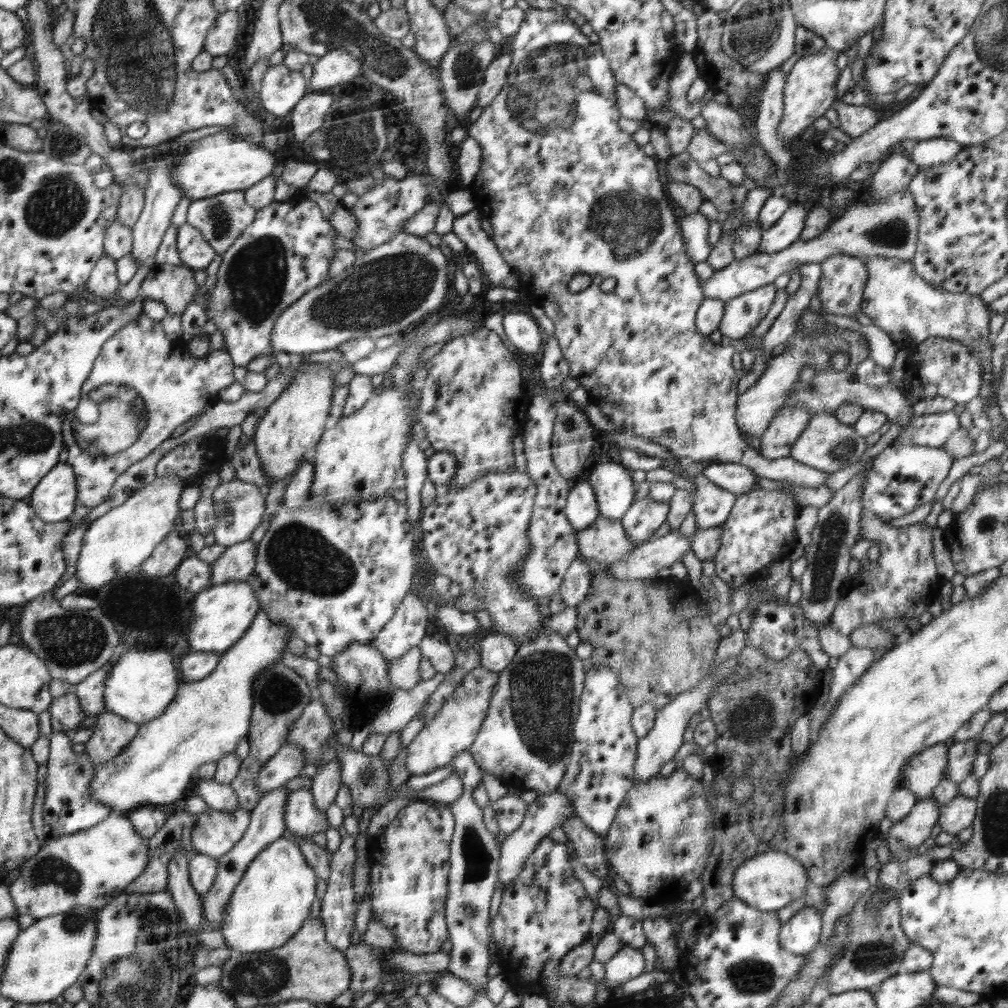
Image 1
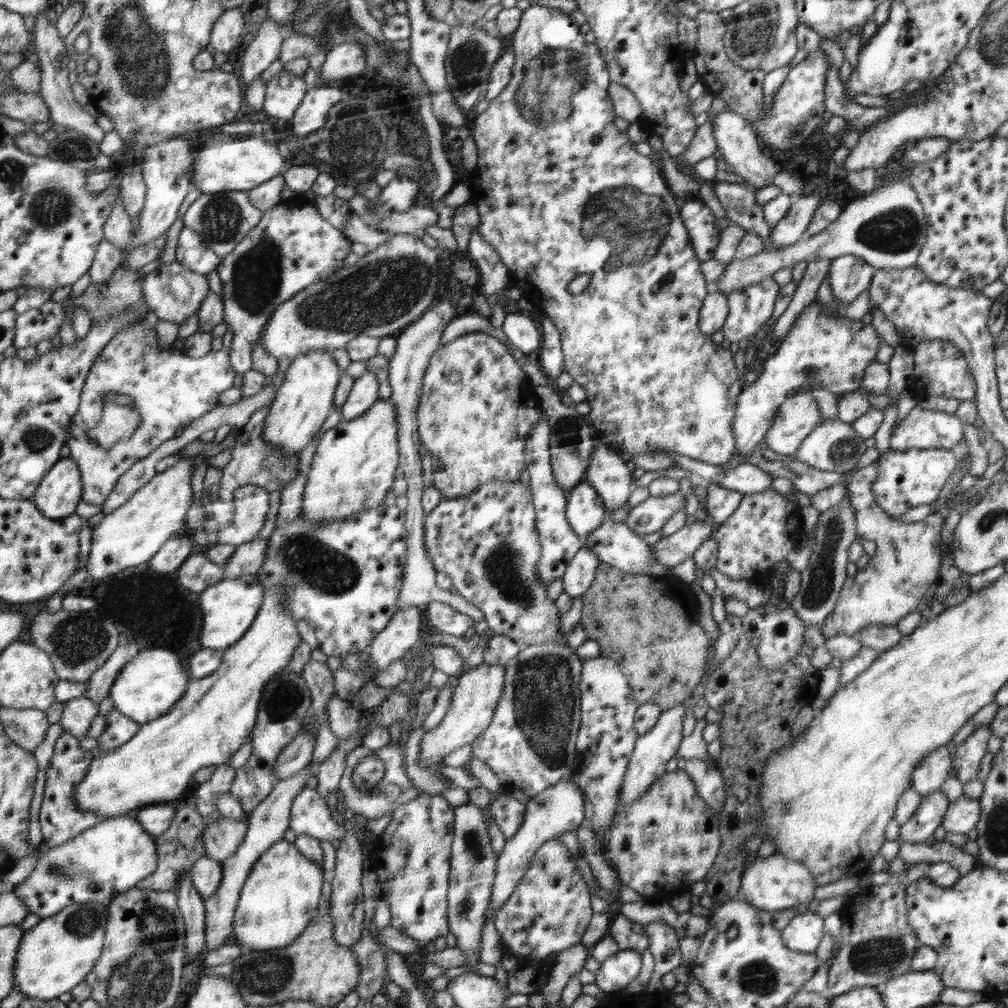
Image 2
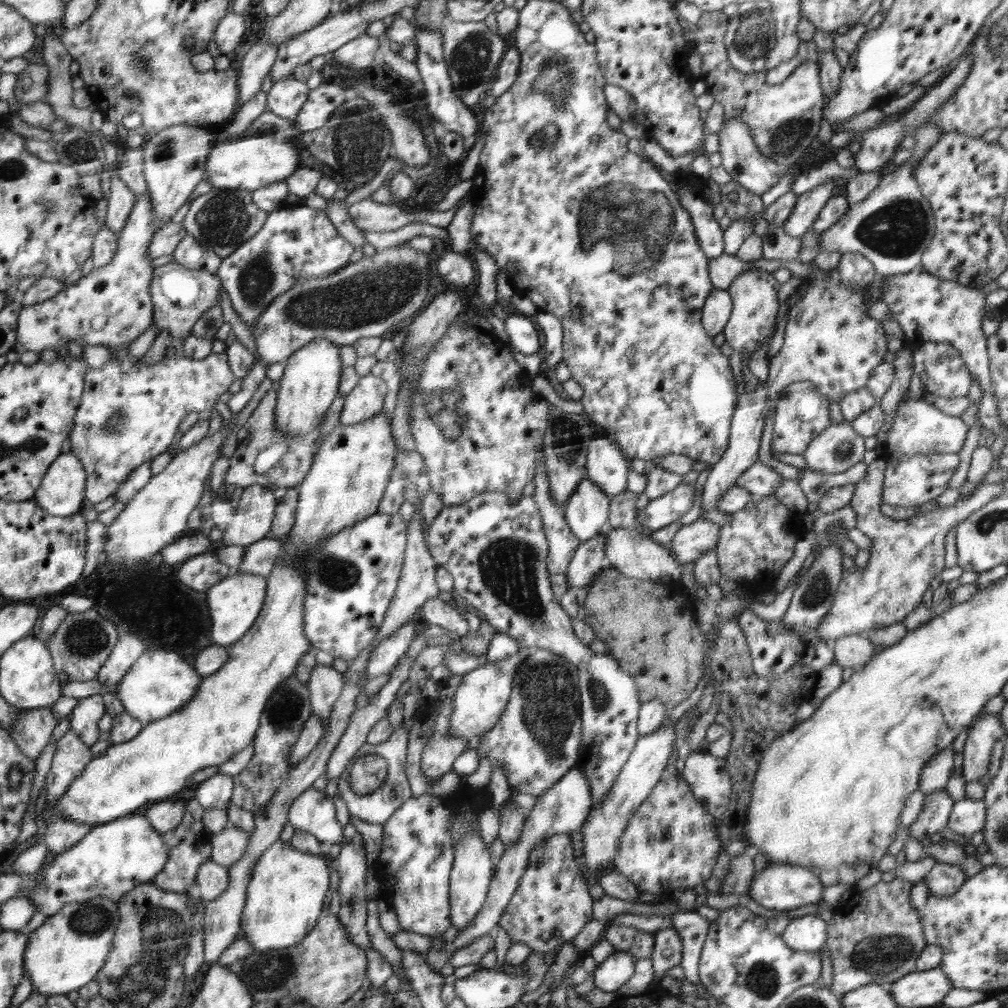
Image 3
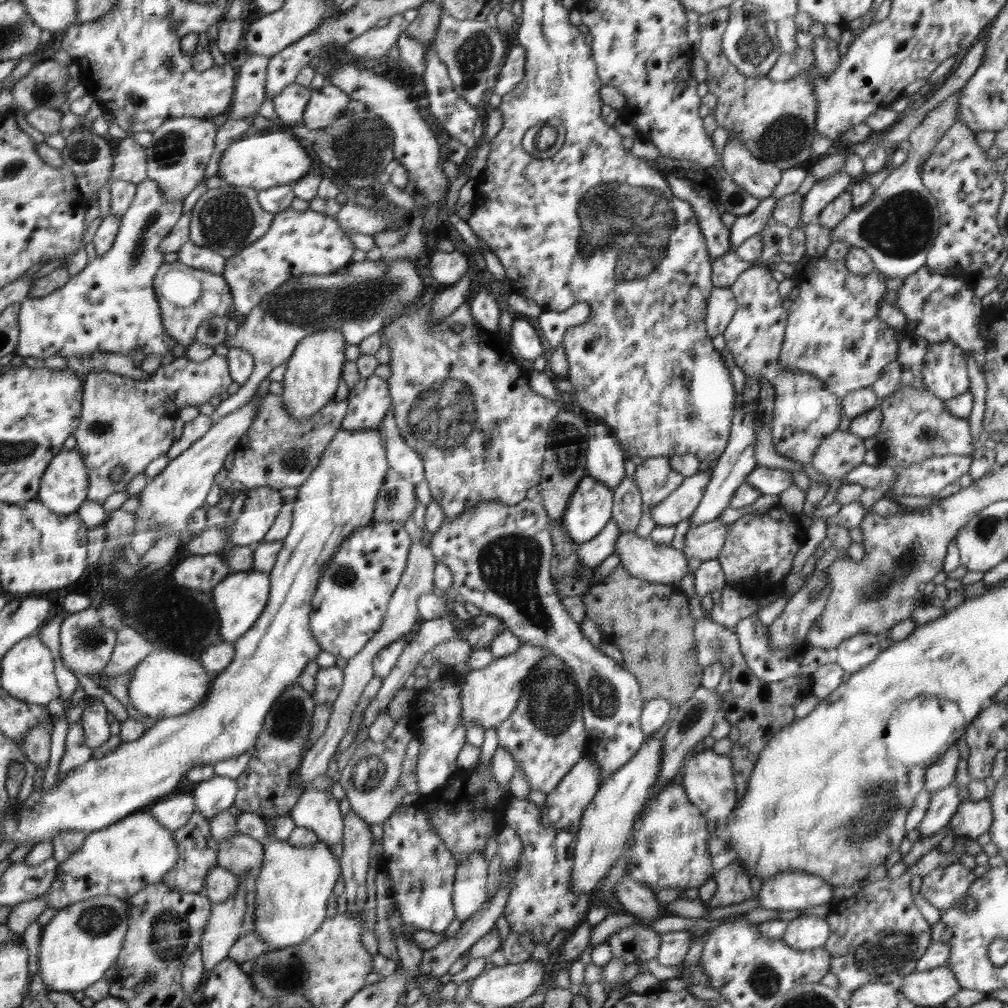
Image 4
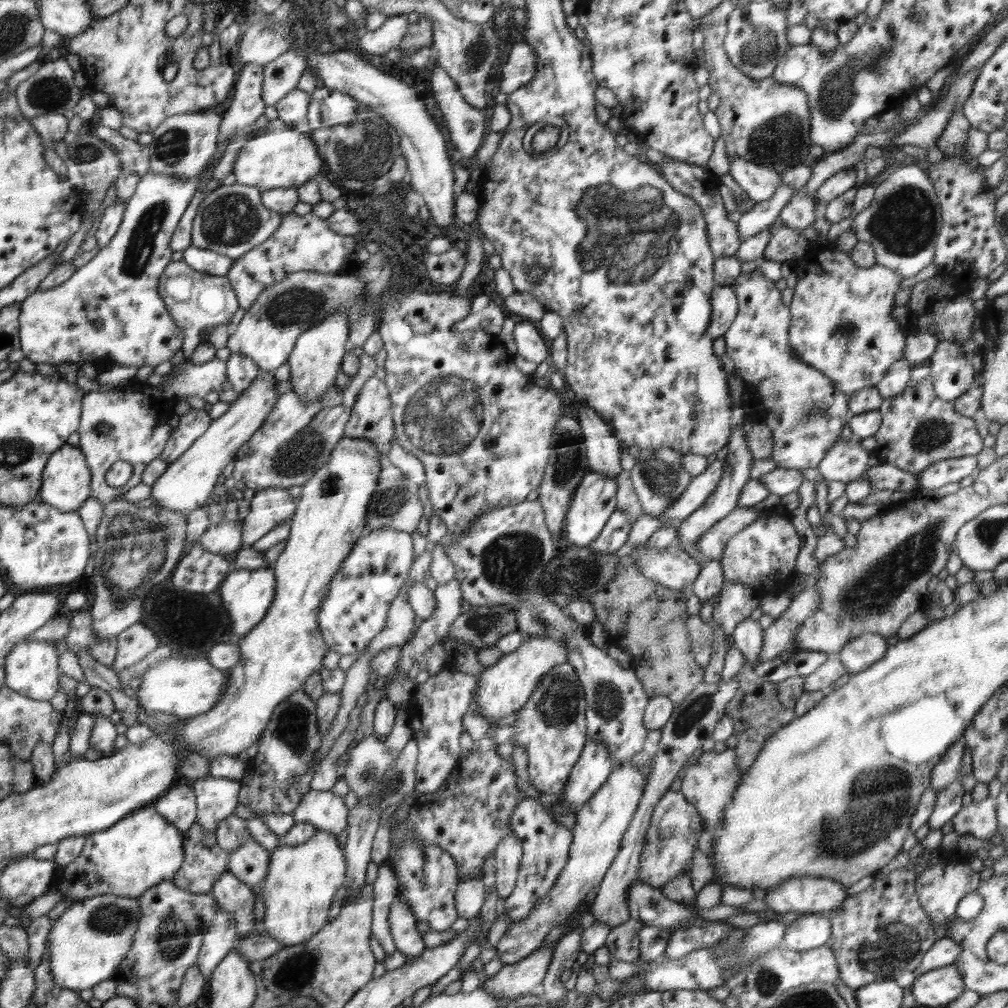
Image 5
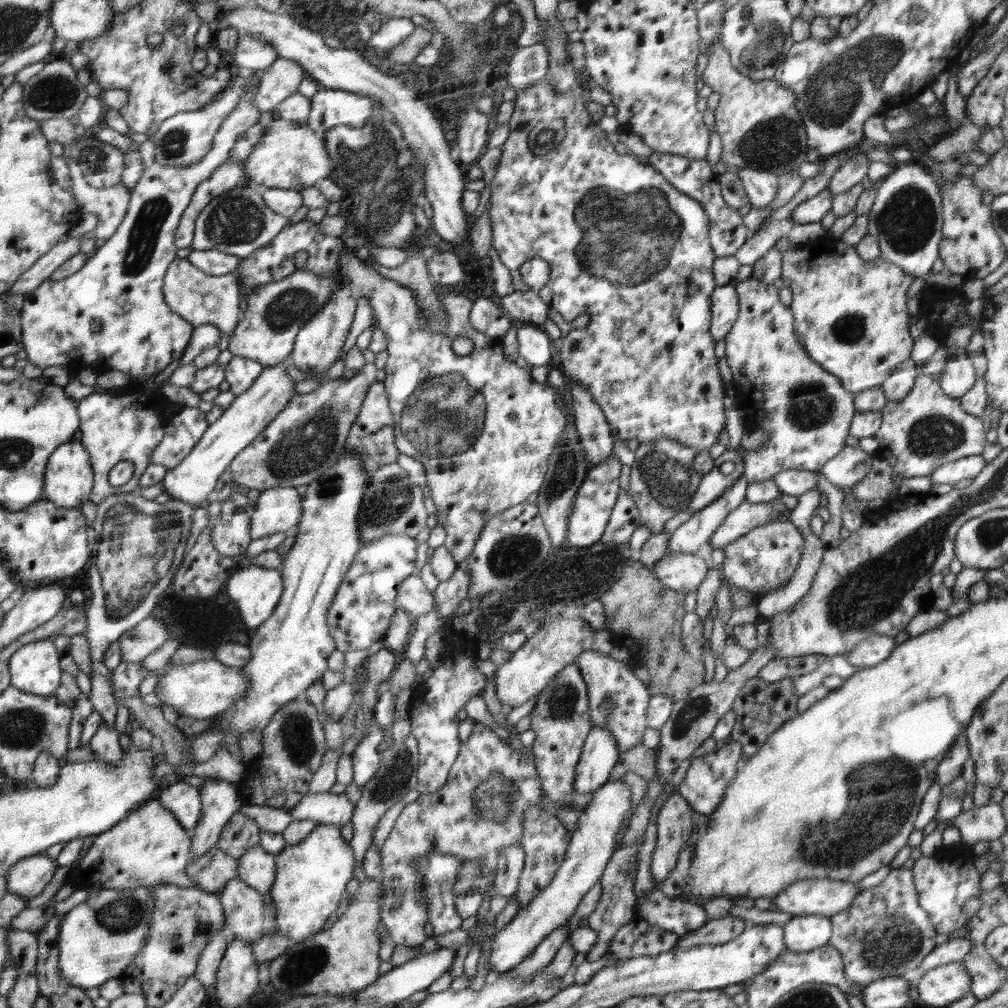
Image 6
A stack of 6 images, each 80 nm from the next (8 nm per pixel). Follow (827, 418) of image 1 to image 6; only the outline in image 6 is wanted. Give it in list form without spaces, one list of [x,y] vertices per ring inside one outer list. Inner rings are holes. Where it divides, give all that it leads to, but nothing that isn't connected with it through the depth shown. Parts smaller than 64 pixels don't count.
[[[846,445],[844,450],[826,462],[819,472],[826,476],[826,480],[832,485],[848,491],[869,474],[874,459],[874,455],[864,452],[860,447]]]

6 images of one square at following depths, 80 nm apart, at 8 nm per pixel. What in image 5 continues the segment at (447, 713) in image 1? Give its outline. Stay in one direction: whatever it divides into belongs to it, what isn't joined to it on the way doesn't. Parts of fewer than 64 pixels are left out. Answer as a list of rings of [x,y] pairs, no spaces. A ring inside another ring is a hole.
[[[547,636],[526,637],[523,643],[510,654],[486,667],[479,675],[473,694],[474,703],[482,711],[482,715],[489,720],[496,720],[510,716],[517,712],[528,702],[533,690],[541,683],[542,677],[555,666],[567,662],[567,646],[561,638],[548,638]]]

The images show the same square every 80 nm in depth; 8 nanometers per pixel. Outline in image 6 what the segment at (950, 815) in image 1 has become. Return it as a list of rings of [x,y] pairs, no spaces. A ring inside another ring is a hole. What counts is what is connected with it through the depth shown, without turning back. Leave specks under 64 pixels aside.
[[[990,800],[979,807],[962,811],[952,819],[953,827],[961,834],[962,844],[972,848],[978,841],[1000,838],[1006,830],[1006,821],[1001,806]]]

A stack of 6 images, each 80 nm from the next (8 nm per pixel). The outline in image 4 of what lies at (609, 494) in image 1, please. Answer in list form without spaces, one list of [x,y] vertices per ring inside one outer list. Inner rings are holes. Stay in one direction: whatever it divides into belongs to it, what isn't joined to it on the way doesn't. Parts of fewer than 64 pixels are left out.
[[[587,421],[587,475],[604,483],[610,491],[618,489],[625,477],[625,453],[609,428],[598,421]]]

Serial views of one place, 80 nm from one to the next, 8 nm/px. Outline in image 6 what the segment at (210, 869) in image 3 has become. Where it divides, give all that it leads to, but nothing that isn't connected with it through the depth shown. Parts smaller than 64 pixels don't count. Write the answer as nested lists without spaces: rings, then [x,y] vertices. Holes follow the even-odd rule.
[[[232,877],[218,894],[225,908],[226,934],[250,943],[266,936],[263,931],[266,910],[263,893],[238,877]]]

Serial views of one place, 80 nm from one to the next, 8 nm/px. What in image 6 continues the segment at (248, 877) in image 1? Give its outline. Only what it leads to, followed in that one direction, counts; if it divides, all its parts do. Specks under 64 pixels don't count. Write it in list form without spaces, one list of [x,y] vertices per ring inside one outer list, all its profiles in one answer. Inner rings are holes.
[[[320,824],[298,844],[284,848],[275,855],[275,859],[276,874],[269,892],[272,904],[276,907],[277,935],[288,937],[292,944],[300,943],[323,930],[330,914],[340,906],[342,893],[346,890],[346,884],[352,880],[352,870],[357,865],[356,855],[349,842],[342,840],[338,825]]]

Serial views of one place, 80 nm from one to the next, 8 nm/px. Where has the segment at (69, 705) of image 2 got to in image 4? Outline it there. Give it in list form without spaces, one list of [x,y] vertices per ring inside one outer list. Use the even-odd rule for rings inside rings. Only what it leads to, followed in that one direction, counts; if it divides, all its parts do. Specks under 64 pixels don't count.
[[[96,699],[94,704],[90,704],[88,710],[79,718],[85,734],[85,743],[94,749],[110,738],[110,725],[106,721],[108,710],[100,699]]]

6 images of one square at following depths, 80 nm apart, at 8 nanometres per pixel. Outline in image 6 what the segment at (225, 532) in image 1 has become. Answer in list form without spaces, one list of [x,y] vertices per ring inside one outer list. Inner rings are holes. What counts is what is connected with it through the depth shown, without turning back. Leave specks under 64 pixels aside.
[[[279,487],[262,491],[259,500],[250,508],[252,518],[250,538],[256,540],[268,537],[272,533],[283,533],[290,530],[295,532],[297,526],[300,525],[302,513],[302,502],[300,502],[300,494],[296,487]]]

